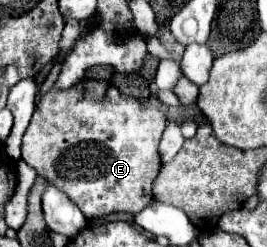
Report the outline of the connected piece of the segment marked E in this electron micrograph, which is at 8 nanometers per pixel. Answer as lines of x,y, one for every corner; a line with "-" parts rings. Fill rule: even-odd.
80,81
70,89
50,89
38,103
22,139
22,159
48,183
66,193
88,217
110,213
140,213
152,201
152,181
160,171
158,143
166,129
166,115
160,109
144,107
136,99
122,95
116,87
100,81

